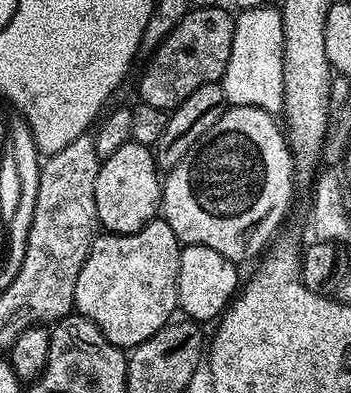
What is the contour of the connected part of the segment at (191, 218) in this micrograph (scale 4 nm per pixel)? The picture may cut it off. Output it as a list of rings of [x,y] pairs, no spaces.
[[[229,106],[178,161],[178,165],[163,176],[160,211],[181,244],[206,245],[232,263],[243,265],[247,259],[255,260],[273,242],[272,234],[279,229],[292,203],[292,175],[294,164],[288,140],[277,116],[257,107]]]

